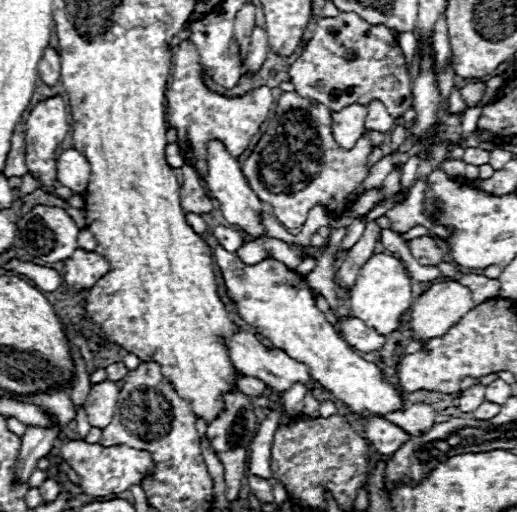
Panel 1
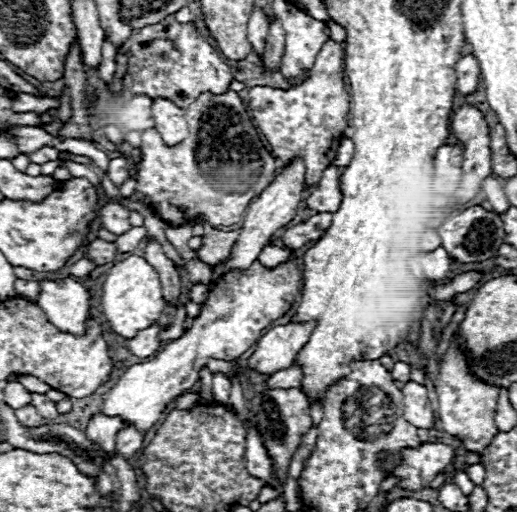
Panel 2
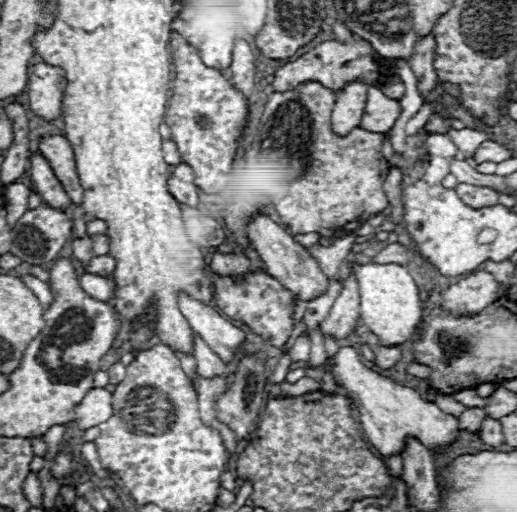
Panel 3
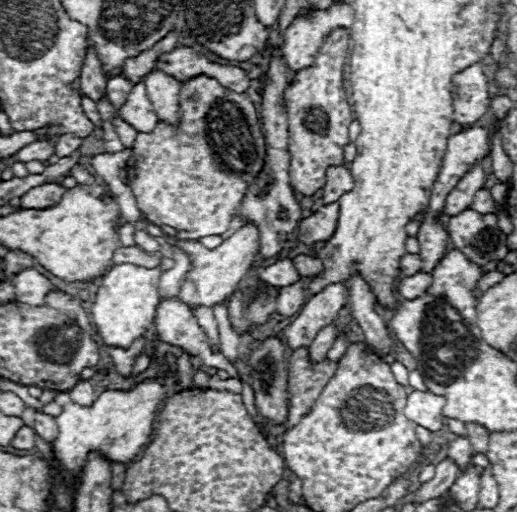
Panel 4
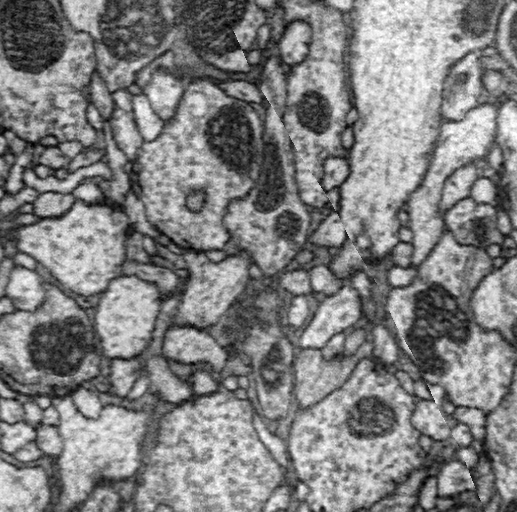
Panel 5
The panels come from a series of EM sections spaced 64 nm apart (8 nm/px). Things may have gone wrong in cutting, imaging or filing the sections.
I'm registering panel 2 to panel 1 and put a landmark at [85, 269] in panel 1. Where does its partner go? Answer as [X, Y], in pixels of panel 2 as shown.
[431, 269]

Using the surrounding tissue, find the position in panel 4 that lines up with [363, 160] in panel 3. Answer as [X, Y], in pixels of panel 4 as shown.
[153, 160]

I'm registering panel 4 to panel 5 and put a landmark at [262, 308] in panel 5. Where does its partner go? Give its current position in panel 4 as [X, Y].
[257, 298]

